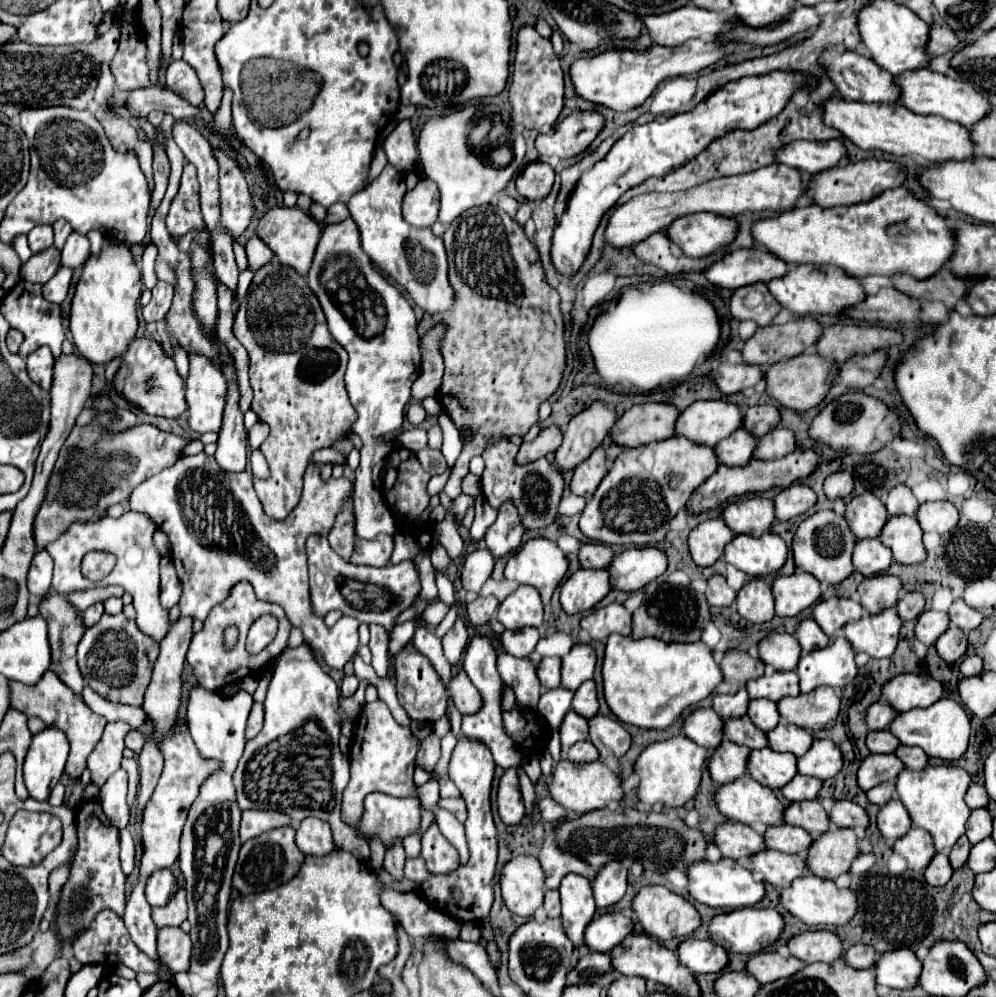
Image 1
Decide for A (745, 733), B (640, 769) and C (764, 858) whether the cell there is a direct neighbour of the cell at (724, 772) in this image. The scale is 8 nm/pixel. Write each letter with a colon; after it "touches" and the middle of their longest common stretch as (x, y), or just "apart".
A: touches (737, 743)
B: touches (706, 760)
C: apart

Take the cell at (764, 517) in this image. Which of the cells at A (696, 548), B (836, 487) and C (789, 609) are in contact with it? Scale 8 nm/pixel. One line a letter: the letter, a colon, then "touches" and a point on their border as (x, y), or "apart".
A: touches (727, 526)
B: apart
C: apart

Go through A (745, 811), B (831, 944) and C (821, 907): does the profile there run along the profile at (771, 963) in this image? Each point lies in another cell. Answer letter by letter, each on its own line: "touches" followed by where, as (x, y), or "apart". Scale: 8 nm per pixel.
A: apart
B: touches (798, 959)
C: apart

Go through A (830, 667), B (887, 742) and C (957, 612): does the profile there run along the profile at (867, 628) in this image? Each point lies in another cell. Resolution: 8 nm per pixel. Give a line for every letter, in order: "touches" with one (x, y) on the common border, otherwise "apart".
A: touches (848, 641)
B: apart
C: apart

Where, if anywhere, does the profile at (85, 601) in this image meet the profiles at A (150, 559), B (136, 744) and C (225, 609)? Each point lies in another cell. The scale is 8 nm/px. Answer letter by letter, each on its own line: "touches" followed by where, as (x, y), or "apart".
A: touches (97, 587)
B: apart
C: apart

